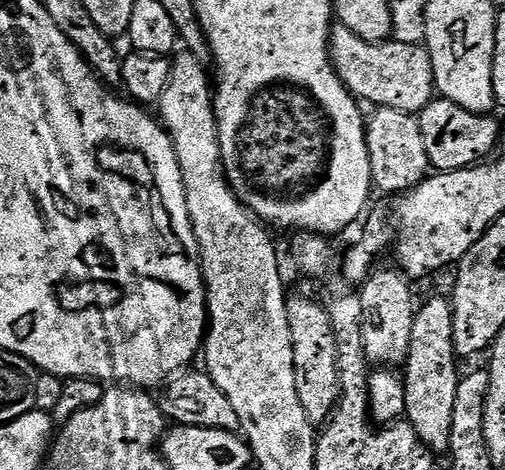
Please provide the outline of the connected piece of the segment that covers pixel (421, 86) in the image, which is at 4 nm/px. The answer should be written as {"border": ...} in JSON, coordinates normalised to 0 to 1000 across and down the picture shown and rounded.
{"border":[[[665,49],[650,72],[650,117],[689,196],[715,217],[731,215],[737,228],[830,245],[859,211],[859,143],[838,94],[806,96],[782,83],[727,87],[701,74],[693,57]]]}

